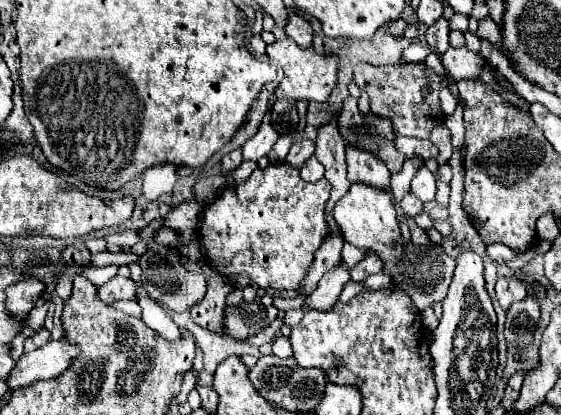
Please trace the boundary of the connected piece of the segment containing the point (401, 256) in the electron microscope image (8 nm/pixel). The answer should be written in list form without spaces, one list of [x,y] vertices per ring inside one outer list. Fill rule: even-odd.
[[[352,184],[350,192],[336,204],[334,220],[338,222],[346,242],[368,250],[382,260],[382,272],[392,278],[396,290],[410,296],[418,312],[444,300],[454,272],[454,258],[450,258],[442,248],[438,248],[438,256],[434,256],[432,246],[414,246],[412,242],[404,242],[390,194],[376,192],[376,188],[368,188],[366,184]]]

